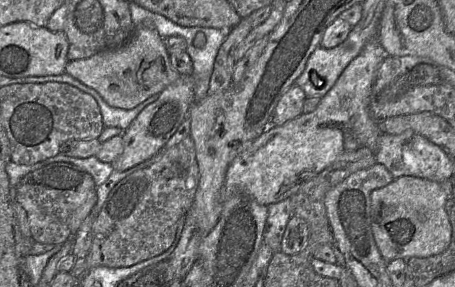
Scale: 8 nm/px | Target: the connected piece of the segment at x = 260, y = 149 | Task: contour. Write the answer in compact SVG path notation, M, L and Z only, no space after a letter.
M377 36L343 70L329 92L310 113L273 126L254 140L230 163L225 177L227 192L242 192L262 205L277 203L296 192L306 181L343 156L362 149L373 153L383 133L370 112L370 98L377 71L386 57Z

